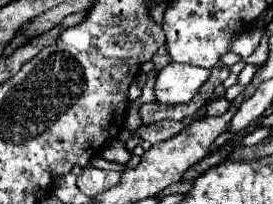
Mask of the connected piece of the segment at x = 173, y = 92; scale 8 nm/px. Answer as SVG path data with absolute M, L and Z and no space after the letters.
M168 63L156 83L154 83L154 97L158 103L164 105L178 105L178 103L188 103L202 83L208 79L210 71L194 65L184 65L184 63Z

